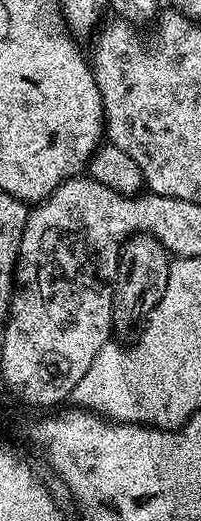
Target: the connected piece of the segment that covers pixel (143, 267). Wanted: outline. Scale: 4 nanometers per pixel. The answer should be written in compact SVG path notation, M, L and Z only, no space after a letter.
M131 235L123 243L112 285L112 330L117 336L131 336L148 318L158 301L162 301L162 293L168 280L169 262L168 250L153 235Z

